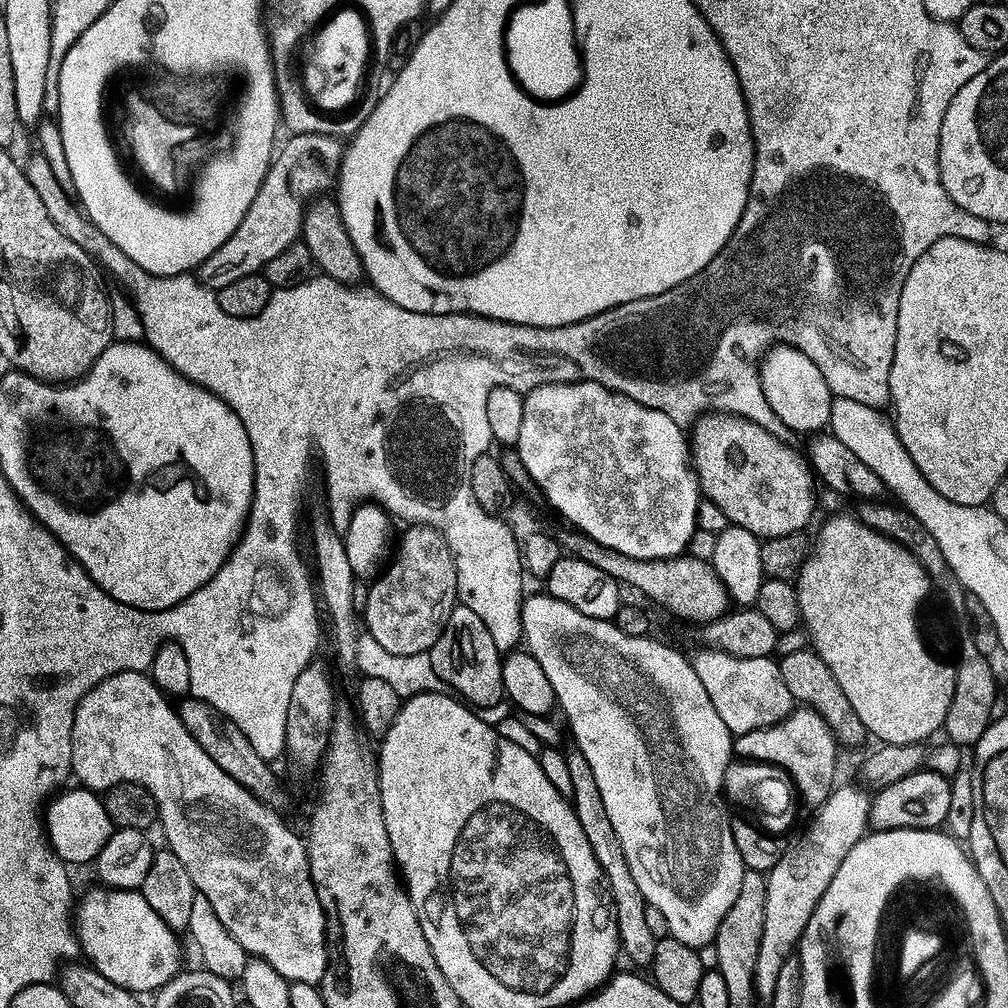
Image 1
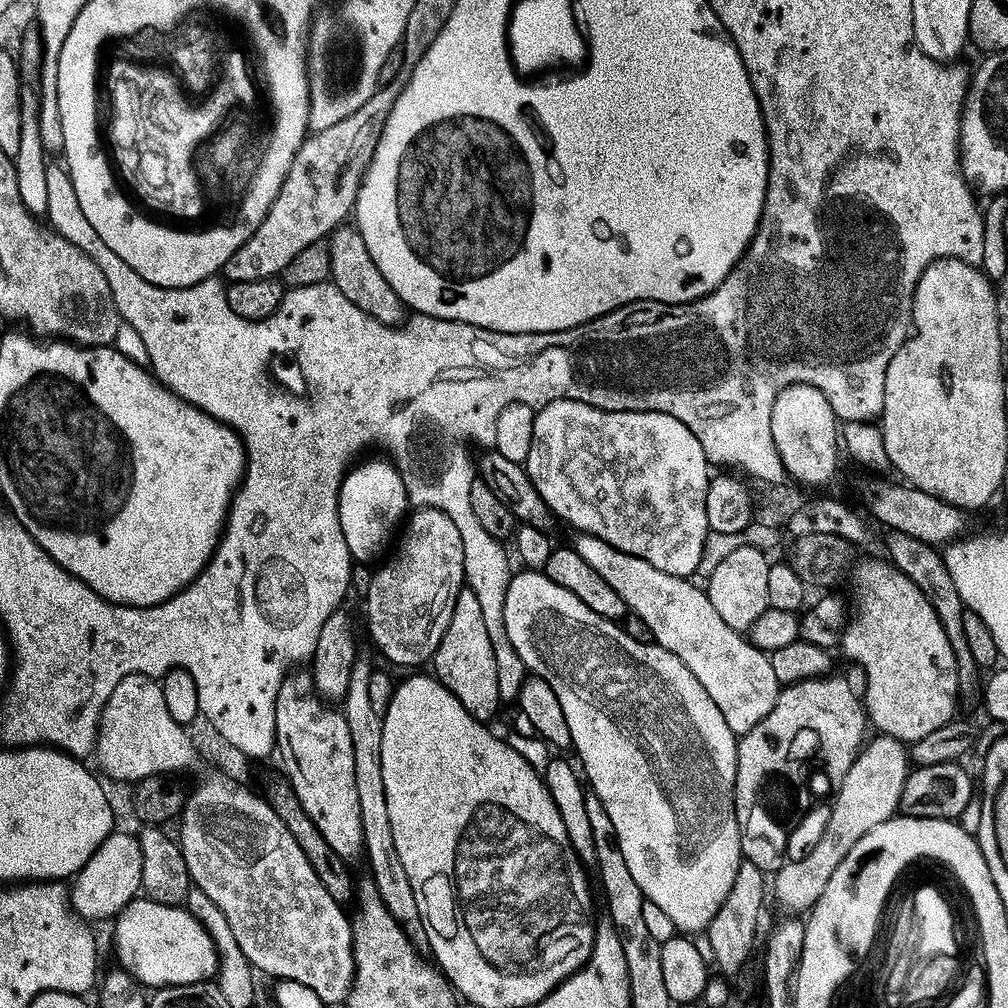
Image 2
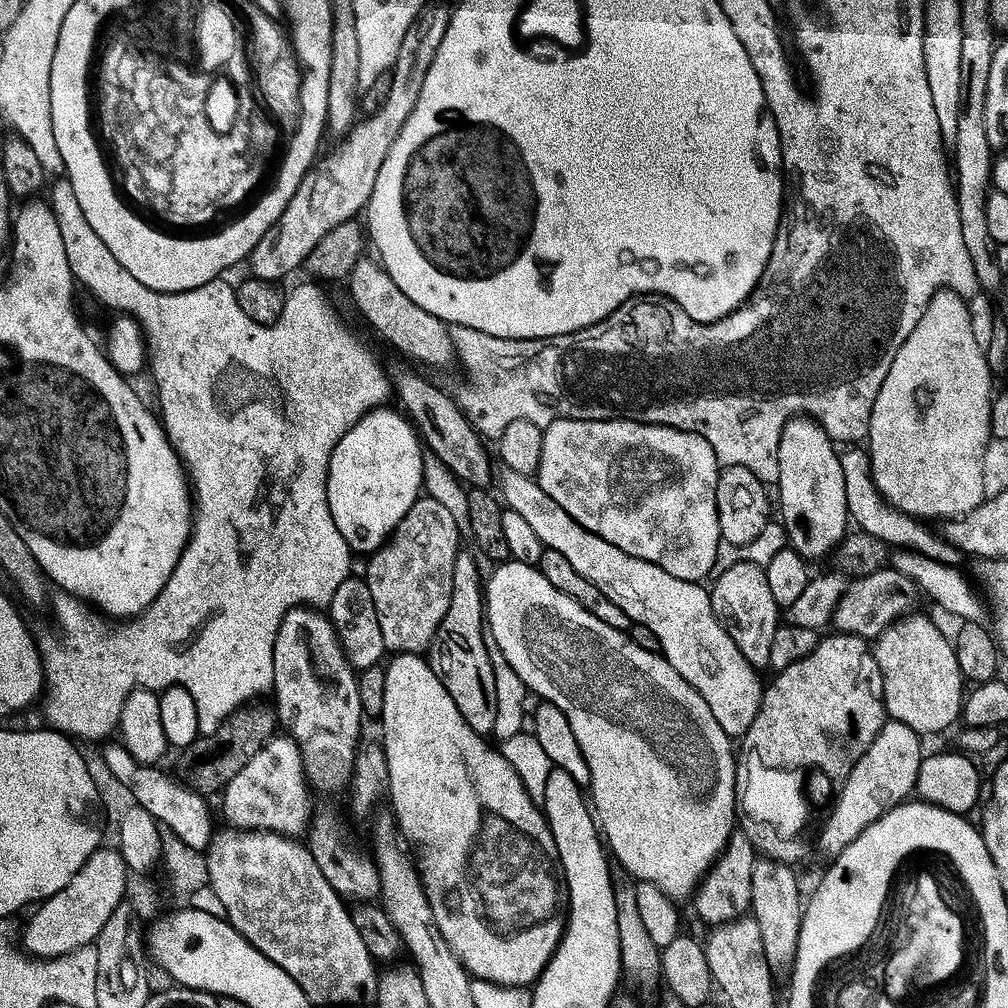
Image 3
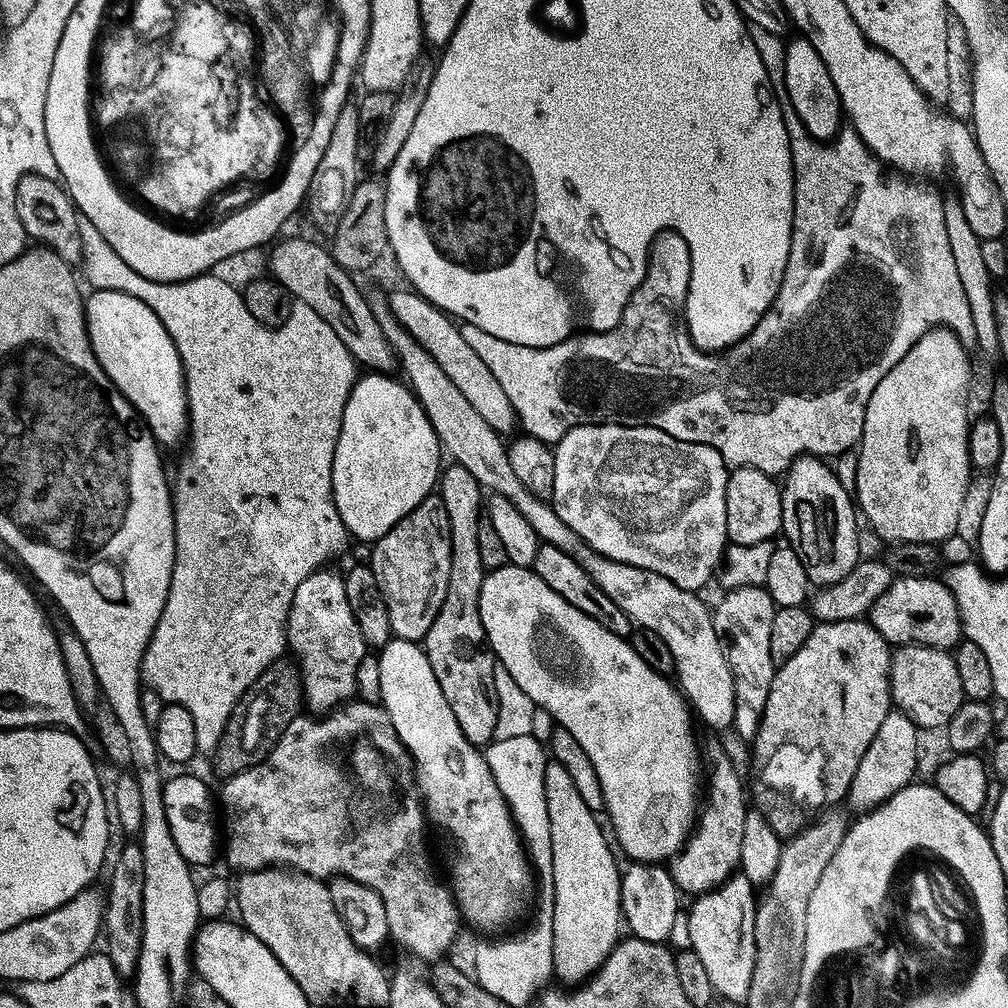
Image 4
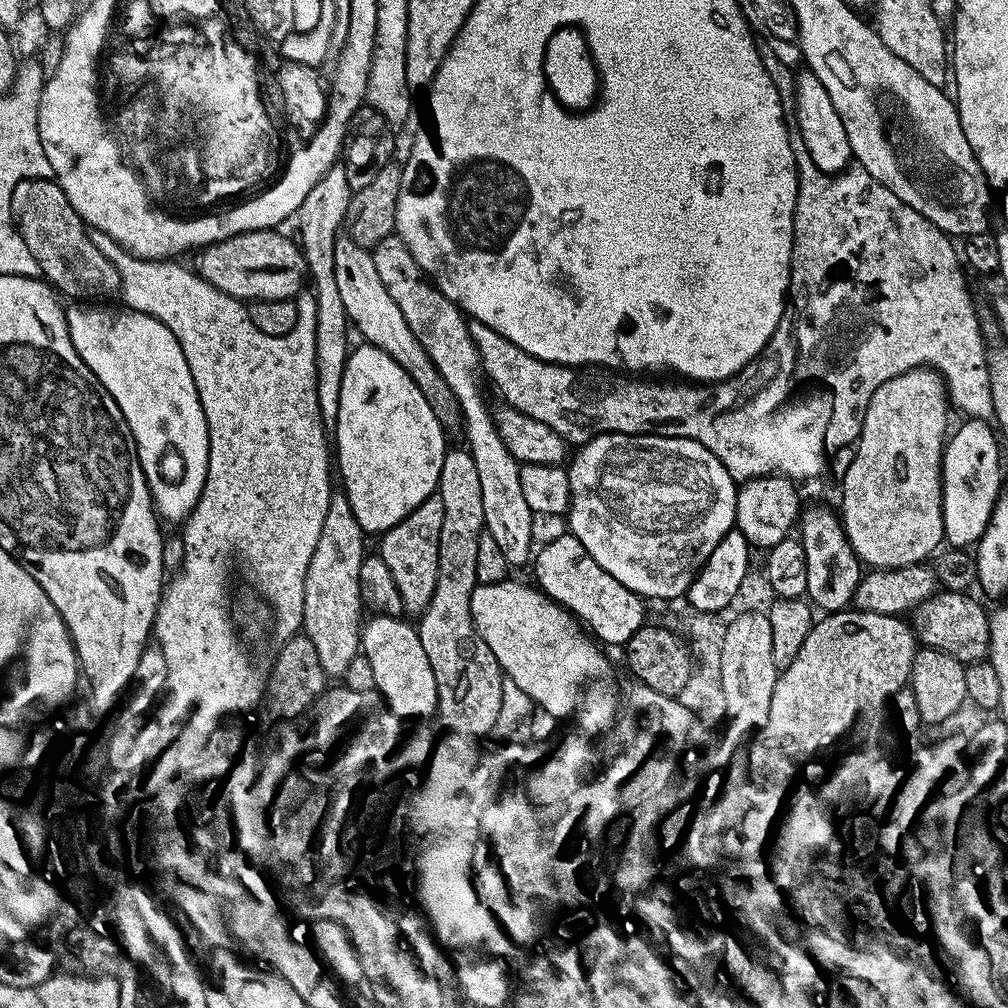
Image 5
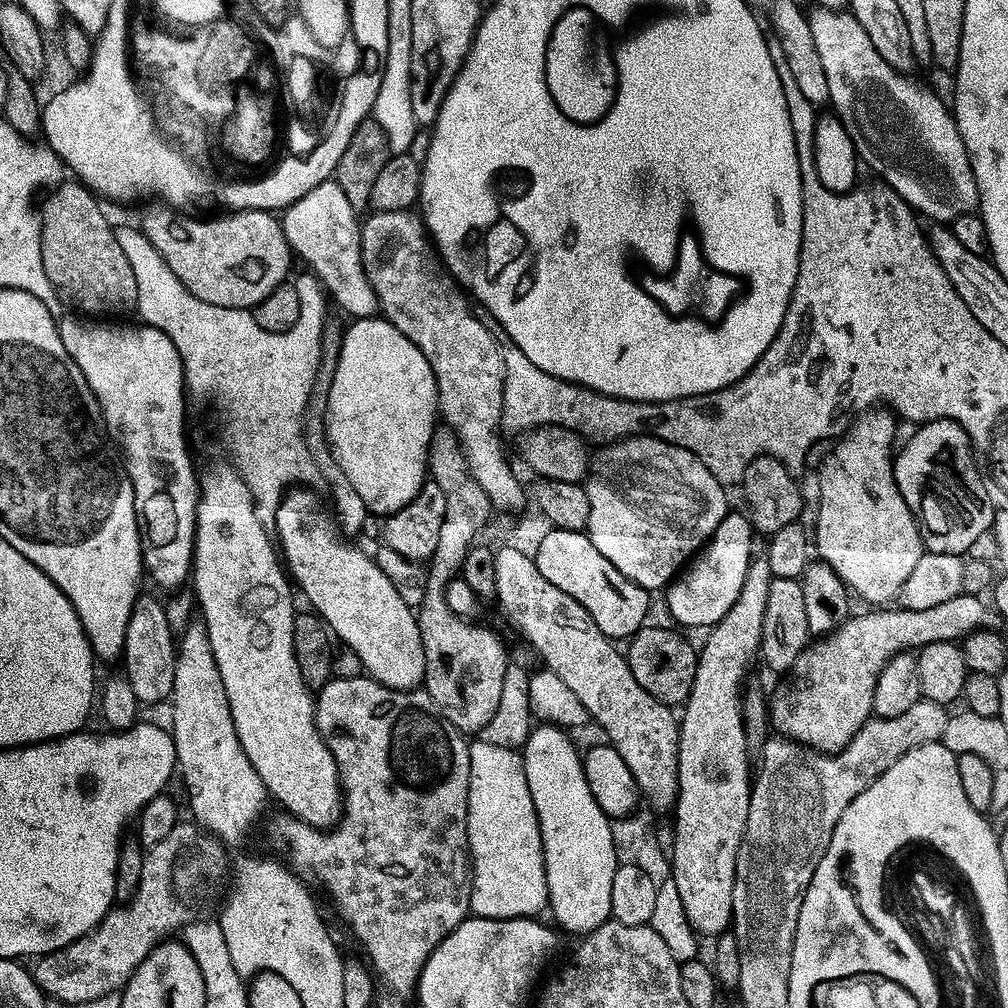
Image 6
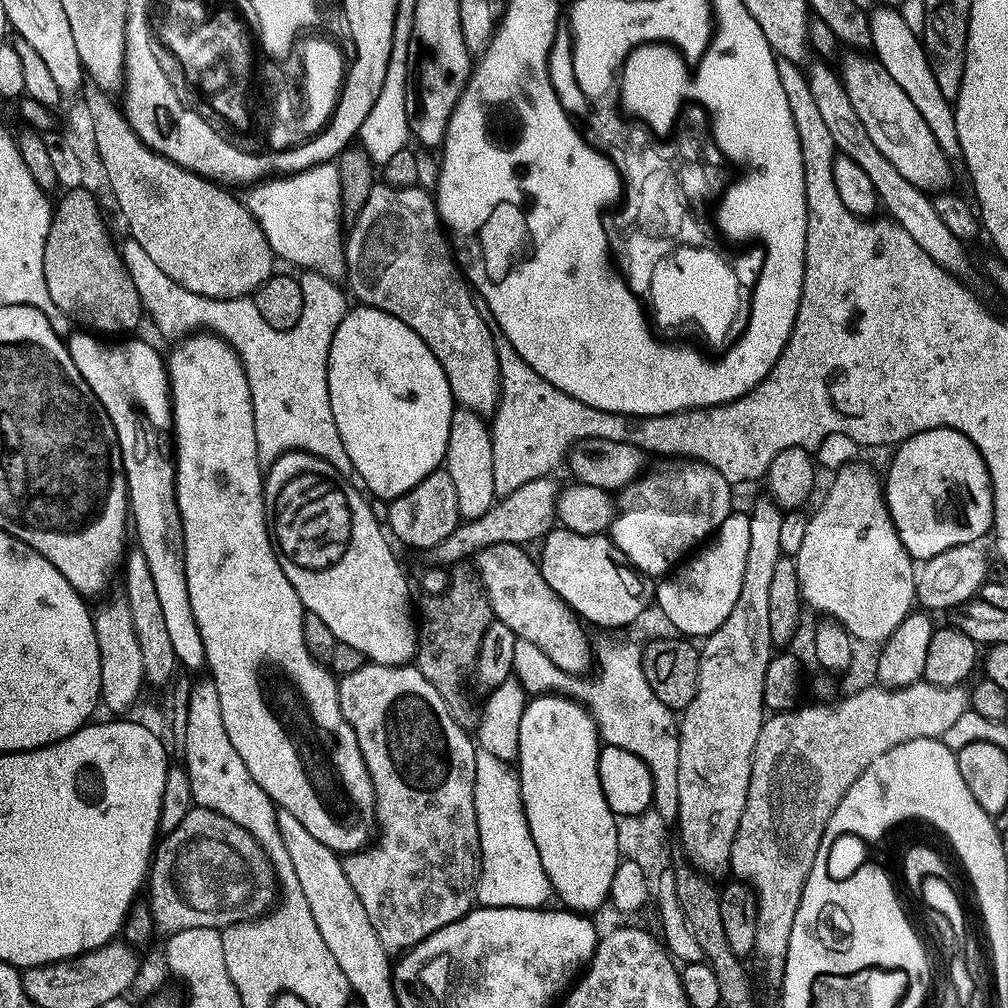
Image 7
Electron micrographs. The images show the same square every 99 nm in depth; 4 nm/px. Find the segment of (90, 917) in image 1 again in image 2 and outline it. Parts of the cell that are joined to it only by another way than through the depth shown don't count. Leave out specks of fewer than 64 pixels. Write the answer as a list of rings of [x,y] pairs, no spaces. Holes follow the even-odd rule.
[[[129,899],[128,905],[114,920],[116,929],[112,932],[112,940],[116,943],[119,967],[141,985],[152,984],[153,989],[211,981],[218,972],[218,955],[215,942],[201,918],[184,906],[139,899]]]

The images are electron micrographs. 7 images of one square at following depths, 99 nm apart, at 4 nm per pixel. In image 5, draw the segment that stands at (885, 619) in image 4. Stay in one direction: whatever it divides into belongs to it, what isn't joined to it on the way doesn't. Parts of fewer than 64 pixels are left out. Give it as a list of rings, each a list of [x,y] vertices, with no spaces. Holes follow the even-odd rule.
[[[945,590],[937,591],[928,597],[927,600],[916,605],[911,609],[910,627],[917,641],[925,648],[933,648],[939,652],[945,652],[953,656],[955,660],[959,660],[961,664],[972,664],[976,660],[982,660],[988,654],[988,617],[983,608],[974,600],[971,595],[962,592],[947,592]]]

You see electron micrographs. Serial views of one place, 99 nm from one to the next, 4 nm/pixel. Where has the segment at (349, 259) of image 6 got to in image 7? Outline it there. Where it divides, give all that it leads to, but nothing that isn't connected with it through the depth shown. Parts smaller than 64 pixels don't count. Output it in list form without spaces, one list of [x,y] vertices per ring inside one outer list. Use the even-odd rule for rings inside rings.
[[[335,163],[316,164],[313,168],[303,168],[291,174],[276,174],[271,178],[261,179],[253,183],[247,190],[246,203],[252,217],[260,223],[266,234],[266,242],[270,242],[273,257],[289,260],[300,268],[313,268],[313,273],[332,272],[340,264],[344,256],[346,240],[340,236],[340,220],[342,221],[342,205],[340,203],[340,169]]]

